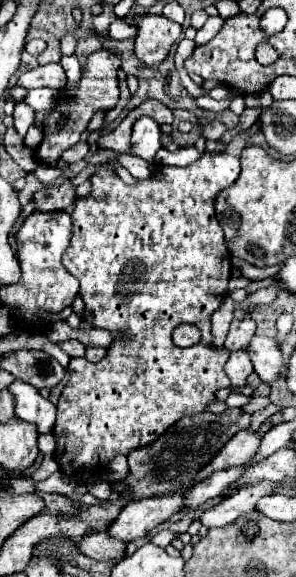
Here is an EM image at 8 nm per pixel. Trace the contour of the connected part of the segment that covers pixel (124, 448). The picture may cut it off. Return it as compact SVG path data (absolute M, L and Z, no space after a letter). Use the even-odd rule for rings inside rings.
M223 152L205 154L185 168L155 164L149 178L135 180L133 184L125 184L105 164L97 164L97 170L89 176L93 192L75 202L71 214L73 236L63 254L63 266L81 284L79 296L85 302L87 316L93 316L91 324L111 332L127 330L131 342L115 342L97 364L85 358L73 358L69 362L69 380L61 392L53 428L57 438L55 460L63 474L75 476L83 468L99 474L113 456L129 454L135 448L151 444L175 420L203 412L205 404L215 400L219 388L231 386L225 374L225 362L231 352L213 346L209 316L221 306L231 278L231 256L215 216L215 200L225 188L235 184L239 172L239 156ZM179 324L195 324L201 330L201 342L189 348L175 346L171 334Z

